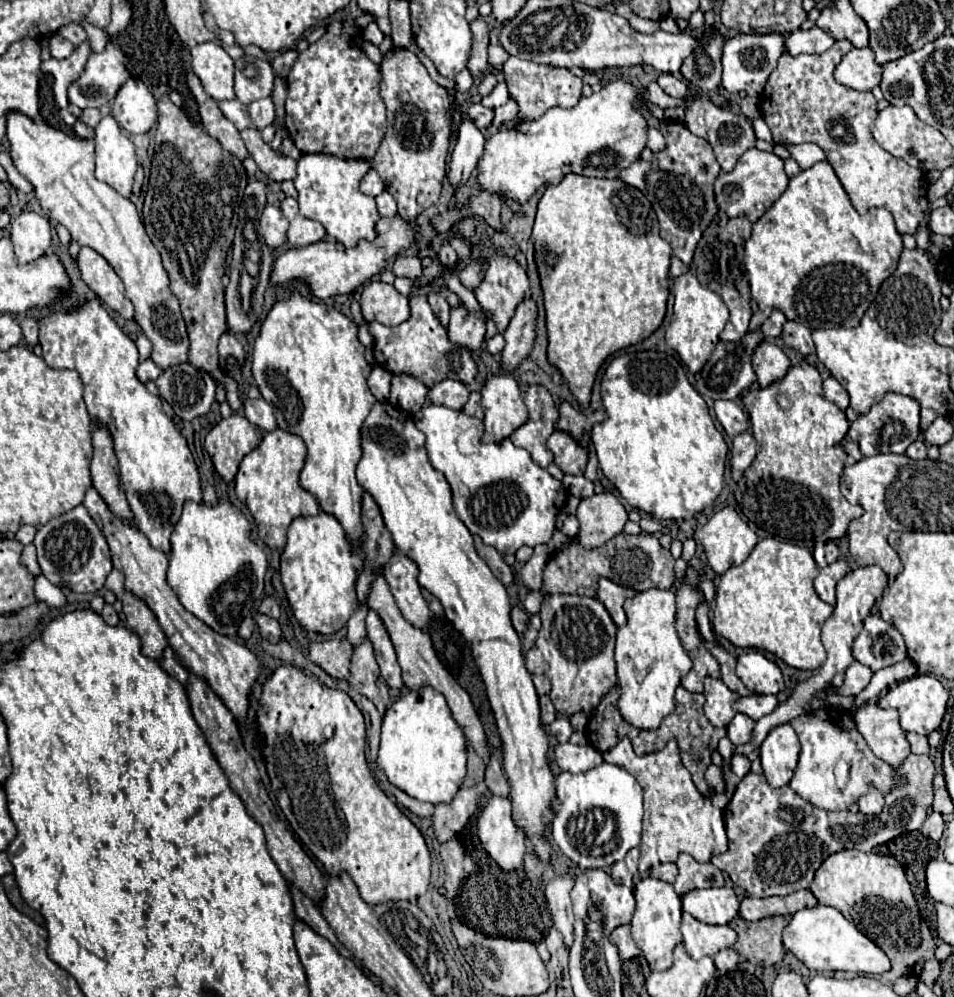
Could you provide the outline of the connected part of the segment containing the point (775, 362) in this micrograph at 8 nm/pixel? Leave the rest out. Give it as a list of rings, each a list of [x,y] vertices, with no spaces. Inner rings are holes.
[[[767,340],[755,348],[755,352],[751,356],[751,364],[757,374],[759,386],[763,386],[763,388],[769,386],[771,382],[775,382],[777,378],[783,378],[783,374],[791,366],[791,362],[783,354],[783,350],[777,344],[771,344]]]

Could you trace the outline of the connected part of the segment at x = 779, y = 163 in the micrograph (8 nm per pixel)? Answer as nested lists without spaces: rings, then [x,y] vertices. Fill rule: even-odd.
[[[751,148],[739,158],[737,166],[729,174],[721,172],[717,176],[715,200],[717,200],[719,210],[725,212],[729,218],[747,216],[751,222],[757,222],[775,204],[775,200],[785,192],[787,182],[789,178],[783,170],[783,160],[777,154]]]

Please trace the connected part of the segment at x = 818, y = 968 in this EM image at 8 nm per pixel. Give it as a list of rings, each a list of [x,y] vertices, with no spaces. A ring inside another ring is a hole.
[[[823,904],[799,910],[791,918],[791,922],[783,930],[783,946],[791,954],[795,954],[809,970],[815,972],[847,970],[857,974],[883,974],[891,970],[891,960],[879,946],[863,936],[839,910]]]

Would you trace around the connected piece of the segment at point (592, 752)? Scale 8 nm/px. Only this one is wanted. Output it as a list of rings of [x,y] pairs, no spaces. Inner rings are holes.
[[[571,742],[557,744],[553,750],[553,760],[561,770],[567,772],[585,772],[589,766],[597,766],[597,762],[603,762],[601,752],[591,746],[577,746]]]

